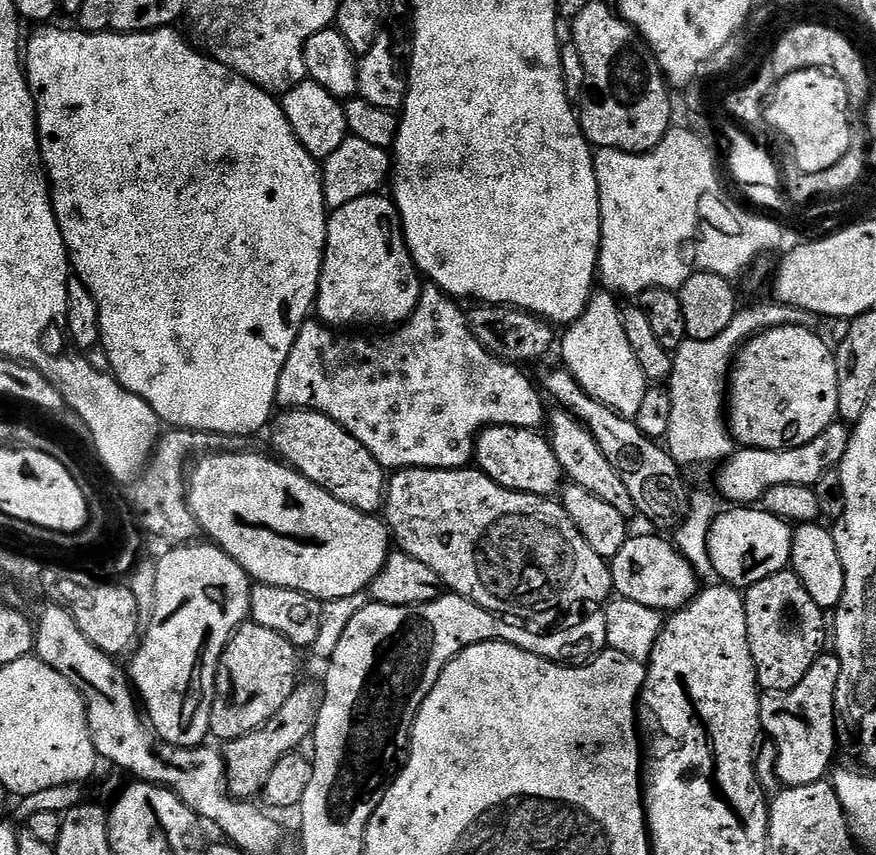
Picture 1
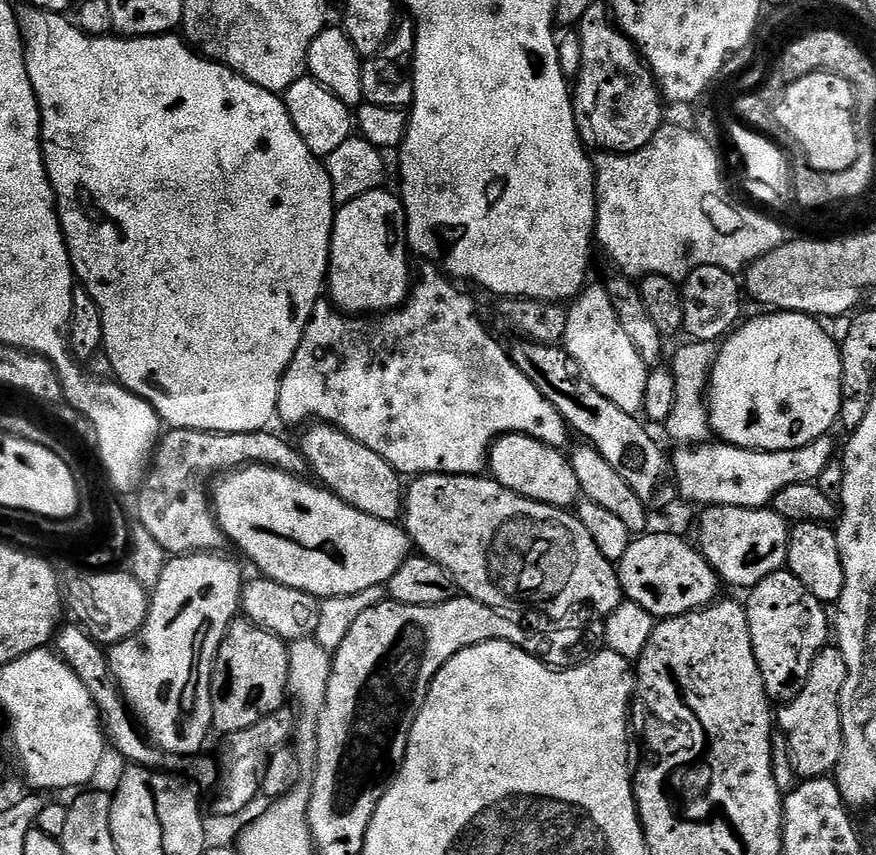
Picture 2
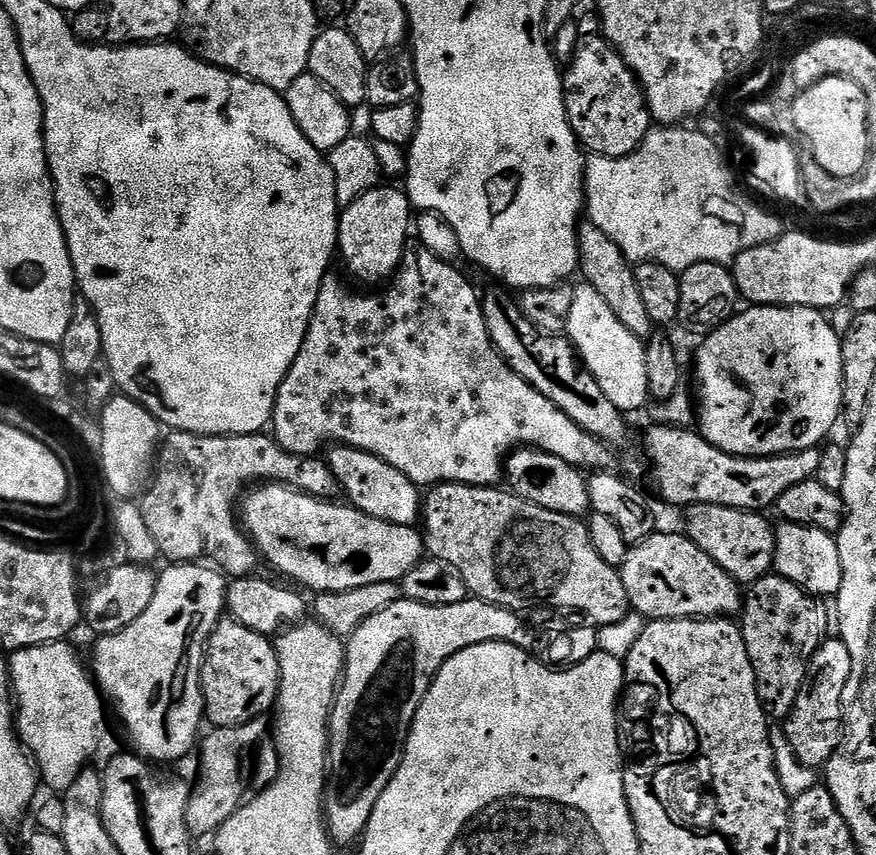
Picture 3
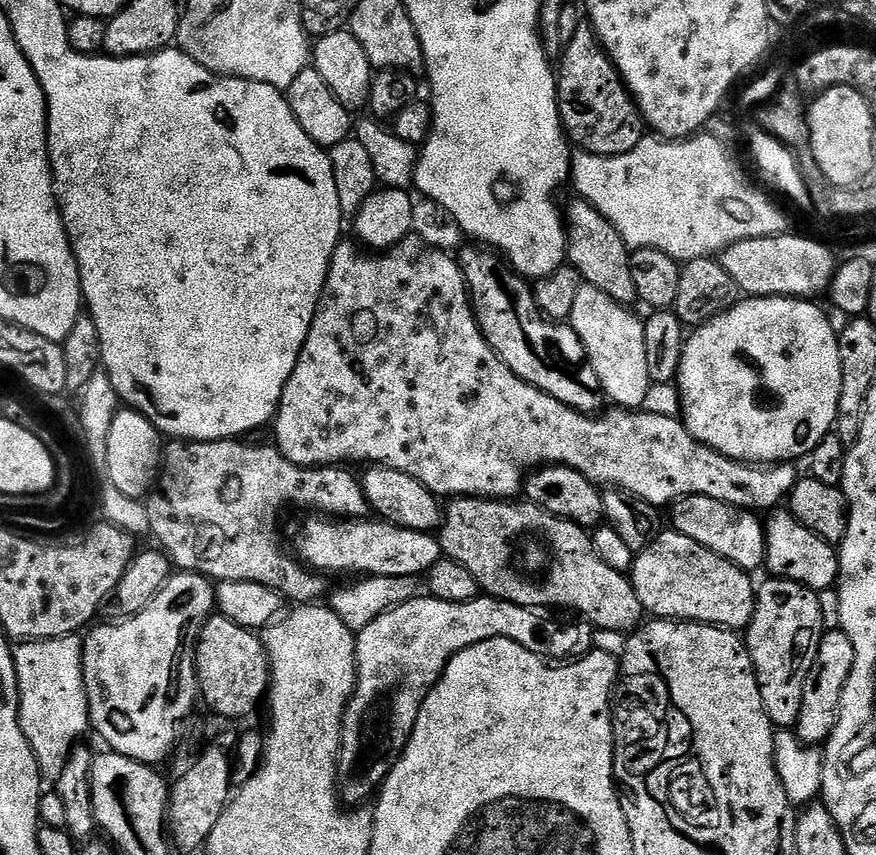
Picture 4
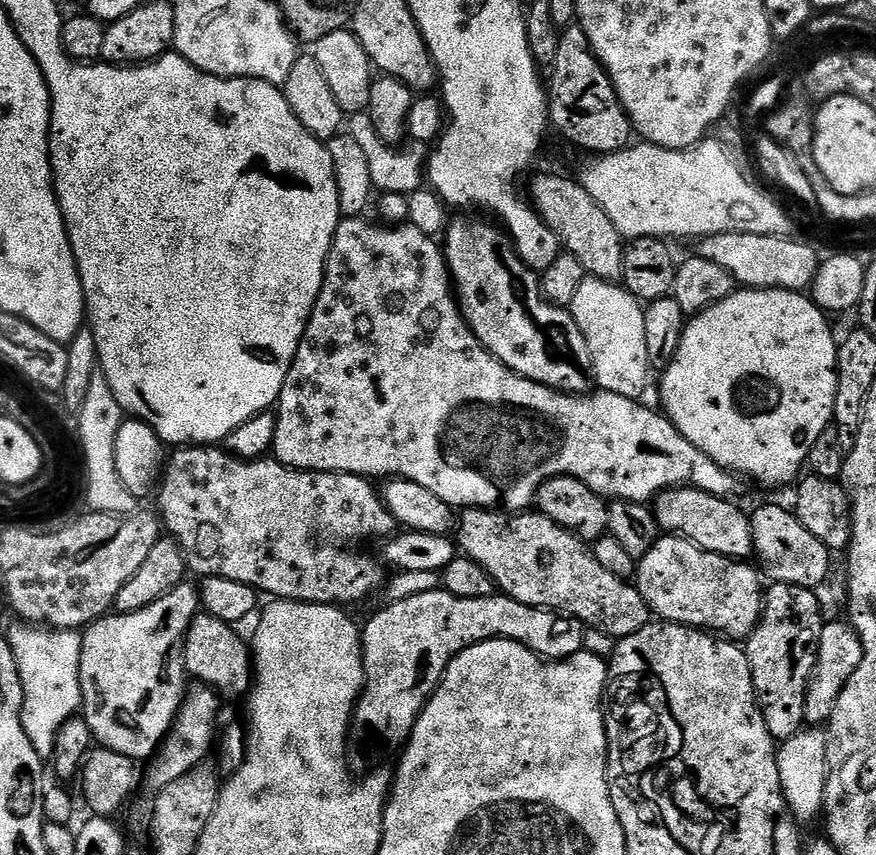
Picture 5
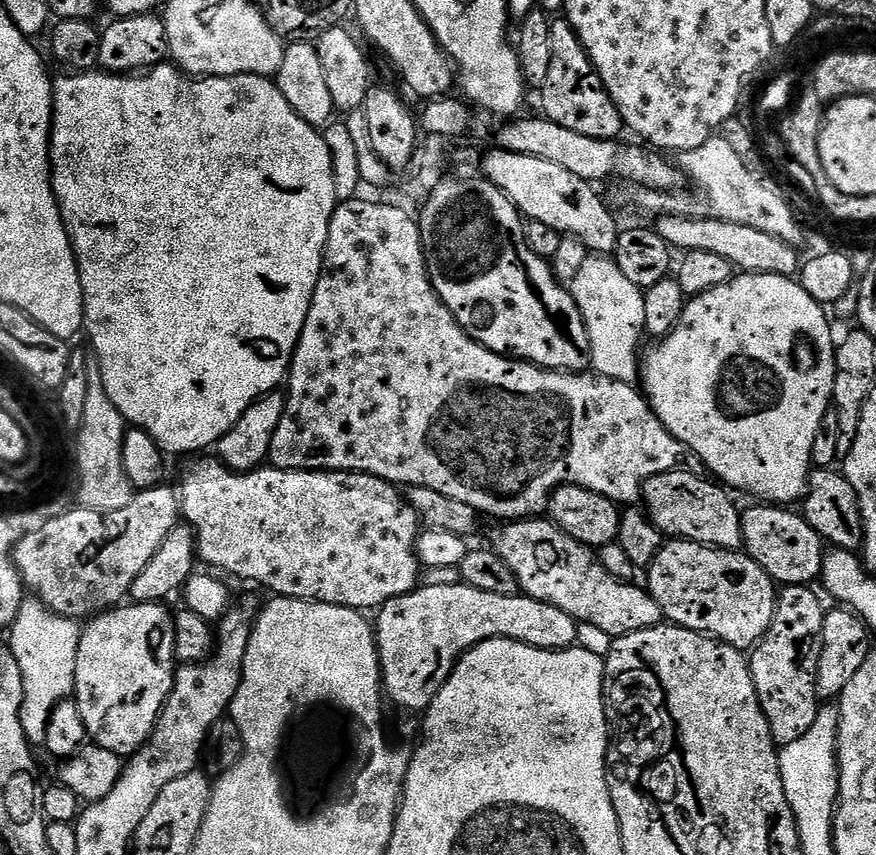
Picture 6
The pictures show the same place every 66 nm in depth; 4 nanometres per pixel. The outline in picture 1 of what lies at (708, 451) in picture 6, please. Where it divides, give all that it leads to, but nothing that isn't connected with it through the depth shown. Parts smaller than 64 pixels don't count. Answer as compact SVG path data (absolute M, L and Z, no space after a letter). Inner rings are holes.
M787 324L777 328L766 328L756 333L743 348L740 349L730 373L730 403L726 408L726 419L732 434L732 439L737 445L745 448L797 448L806 446L818 434L822 434L837 419L838 416L838 370L833 349L828 349L828 344L816 332L811 332L811 327L803 324Z

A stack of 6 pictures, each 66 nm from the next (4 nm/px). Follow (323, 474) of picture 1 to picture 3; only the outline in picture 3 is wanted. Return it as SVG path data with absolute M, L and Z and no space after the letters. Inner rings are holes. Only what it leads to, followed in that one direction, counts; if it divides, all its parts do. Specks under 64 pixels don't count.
M345 444L329 447L327 452L326 459L339 491L342 496L344 492L343 499L351 507L357 508L362 514L370 514L370 518L378 518L394 526L410 528L421 519L421 489L410 478L406 478L402 470L394 470L390 462L382 462L382 458L374 454L351 448Z

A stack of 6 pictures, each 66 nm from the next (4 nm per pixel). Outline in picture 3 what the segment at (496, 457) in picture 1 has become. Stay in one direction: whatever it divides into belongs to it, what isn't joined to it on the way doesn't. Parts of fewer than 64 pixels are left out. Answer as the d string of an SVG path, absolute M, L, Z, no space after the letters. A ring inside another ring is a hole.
M525 446L509 455L506 461L506 484L518 498L534 502L534 506L542 506L542 510L550 510L554 514L584 518L592 507L585 473L570 462L562 462L562 458L546 454L540 448Z

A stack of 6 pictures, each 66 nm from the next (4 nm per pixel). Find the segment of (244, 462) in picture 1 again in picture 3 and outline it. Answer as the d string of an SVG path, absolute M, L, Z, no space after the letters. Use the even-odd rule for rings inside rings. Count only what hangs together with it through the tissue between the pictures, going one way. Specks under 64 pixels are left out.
M271 482L261 483L253 487L251 491L243 497L242 500L242 527L248 533L253 544L256 545L256 551L261 557L268 559L268 564L272 568L277 568L284 576L289 576L297 585L305 584L308 588L313 588L313 593L319 594L324 592L342 592L356 590L358 587L373 585L382 582L400 582L414 566L425 559L426 549L424 546L424 537L415 527L407 528L406 526L394 526L390 522L382 522L378 518L370 518L370 514L362 514L357 508L349 506L347 503L332 504L331 499L321 498L318 496L307 496L305 492L300 492L297 488L289 488L286 484L274 484Z

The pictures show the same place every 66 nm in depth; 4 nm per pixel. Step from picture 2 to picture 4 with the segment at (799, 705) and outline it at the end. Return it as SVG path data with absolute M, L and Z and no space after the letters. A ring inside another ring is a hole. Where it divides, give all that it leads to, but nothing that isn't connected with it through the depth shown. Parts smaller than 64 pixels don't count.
M825 631L822 642L818 646L818 654L814 658L814 666L802 690L802 710L798 714L798 722L794 729L794 734L803 744L820 746L832 735L840 713L842 690L850 678L850 670L854 670L854 642L850 642L845 632Z

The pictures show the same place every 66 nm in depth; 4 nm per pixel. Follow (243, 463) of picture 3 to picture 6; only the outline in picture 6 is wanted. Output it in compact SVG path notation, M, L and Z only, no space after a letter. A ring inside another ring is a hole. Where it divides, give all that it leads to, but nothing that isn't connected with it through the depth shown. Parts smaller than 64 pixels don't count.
M196 458L192 465L184 472L184 477L181 478L180 484L178 483L178 495L180 497L180 510L183 519L186 521L189 528L192 530L194 537L194 552L197 557L200 556L205 560L207 567L212 570L219 570L221 573L229 572L232 576L237 576L240 580L253 580L256 584L261 584L264 588L269 588L272 594L276 596L289 596L295 600L313 600L319 604L333 604L339 608L354 608L357 610L379 610L383 604L390 602L399 596L405 596L407 592L413 591L417 587L418 577L422 572L422 565L416 558L416 537L418 535L418 517L416 511L408 504L407 499L402 495L401 489L395 484L388 484L382 478L371 476L369 472L309 472L302 468L273 468L271 466L261 466L252 472L234 472L232 469L227 468L219 458L211 458L212 460L200 460L204 458Z

